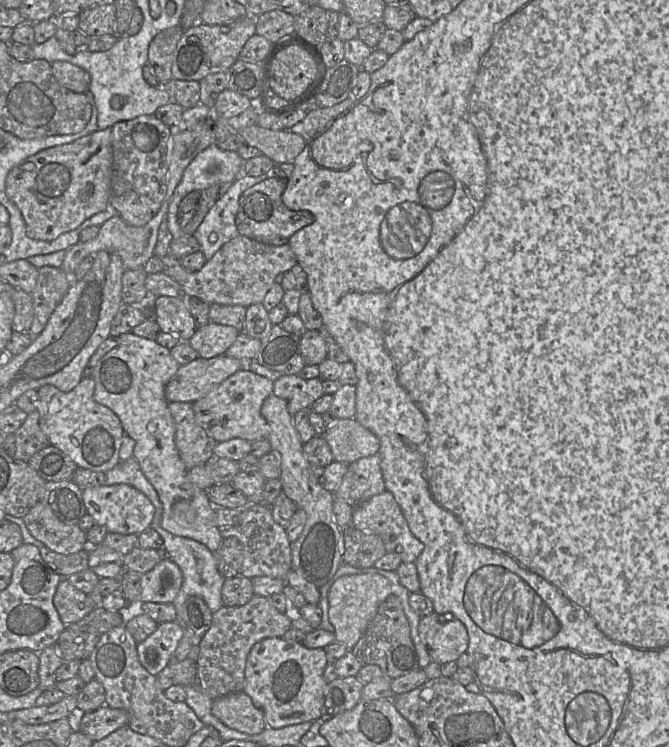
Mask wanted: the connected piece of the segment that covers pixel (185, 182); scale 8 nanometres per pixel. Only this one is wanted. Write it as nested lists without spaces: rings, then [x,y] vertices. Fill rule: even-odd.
[[[212,143],[185,168],[182,178],[176,186],[170,203],[177,204],[192,191],[203,191],[218,184],[231,184],[243,174],[244,160],[236,151],[219,148]]]

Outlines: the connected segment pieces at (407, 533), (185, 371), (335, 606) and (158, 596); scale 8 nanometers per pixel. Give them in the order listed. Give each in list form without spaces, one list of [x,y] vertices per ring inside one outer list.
[[[389,491],[375,495],[354,508],[352,526],[365,532],[374,533],[383,540],[387,553],[397,553],[402,563],[415,563],[424,549],[424,544],[410,531],[408,523],[394,496]]]
[[[225,354],[212,358],[198,357],[181,365],[166,384],[165,398],[168,403],[191,402],[203,398],[226,378],[243,369],[242,360]]]
[[[354,574],[334,581],[329,593],[329,619],[337,641],[352,650],[374,619],[379,606],[392,594],[390,582],[380,574]]]
[[[167,556],[149,572],[142,574],[142,592],[139,604],[155,602],[173,603],[183,583],[183,574],[179,566]]]

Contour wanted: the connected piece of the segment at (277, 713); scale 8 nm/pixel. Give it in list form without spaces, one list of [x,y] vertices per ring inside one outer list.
[[[283,637],[257,642],[247,659],[243,691],[263,711],[267,727],[282,728],[314,721],[324,714],[327,682],[324,671],[328,665],[326,651],[310,649],[302,643]]]

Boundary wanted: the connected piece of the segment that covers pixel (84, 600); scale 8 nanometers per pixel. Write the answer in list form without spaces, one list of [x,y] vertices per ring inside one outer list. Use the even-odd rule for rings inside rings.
[[[67,577],[60,580],[53,604],[64,625],[80,621],[95,609],[90,595],[72,586]]]

